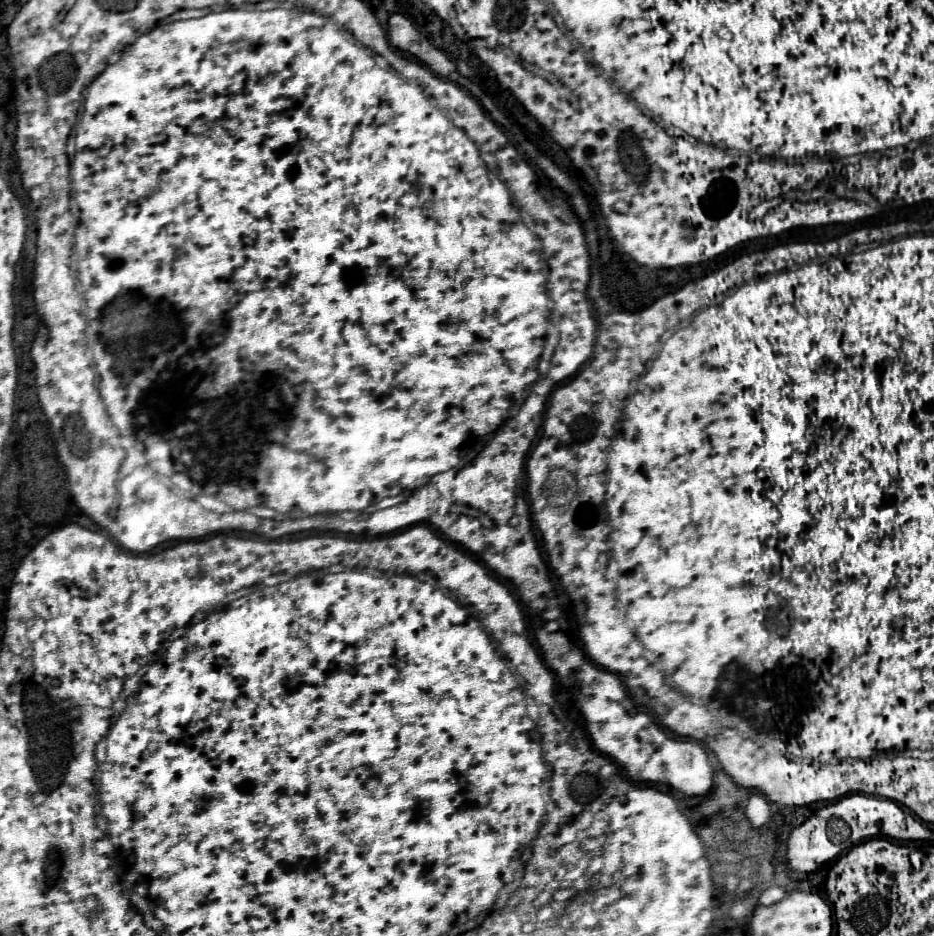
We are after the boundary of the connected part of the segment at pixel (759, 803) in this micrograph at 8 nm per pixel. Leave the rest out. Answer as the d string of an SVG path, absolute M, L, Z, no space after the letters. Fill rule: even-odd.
M761 793L751 795L749 799L749 807L745 809L745 817L749 819L751 827L763 827L765 823L771 821L771 809L767 799Z

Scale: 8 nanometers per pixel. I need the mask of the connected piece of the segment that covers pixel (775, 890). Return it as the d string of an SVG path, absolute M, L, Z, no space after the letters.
M769 887L769 889L763 891L759 903L761 905L773 905L775 901L781 901L785 895L787 895L787 891L783 887Z

